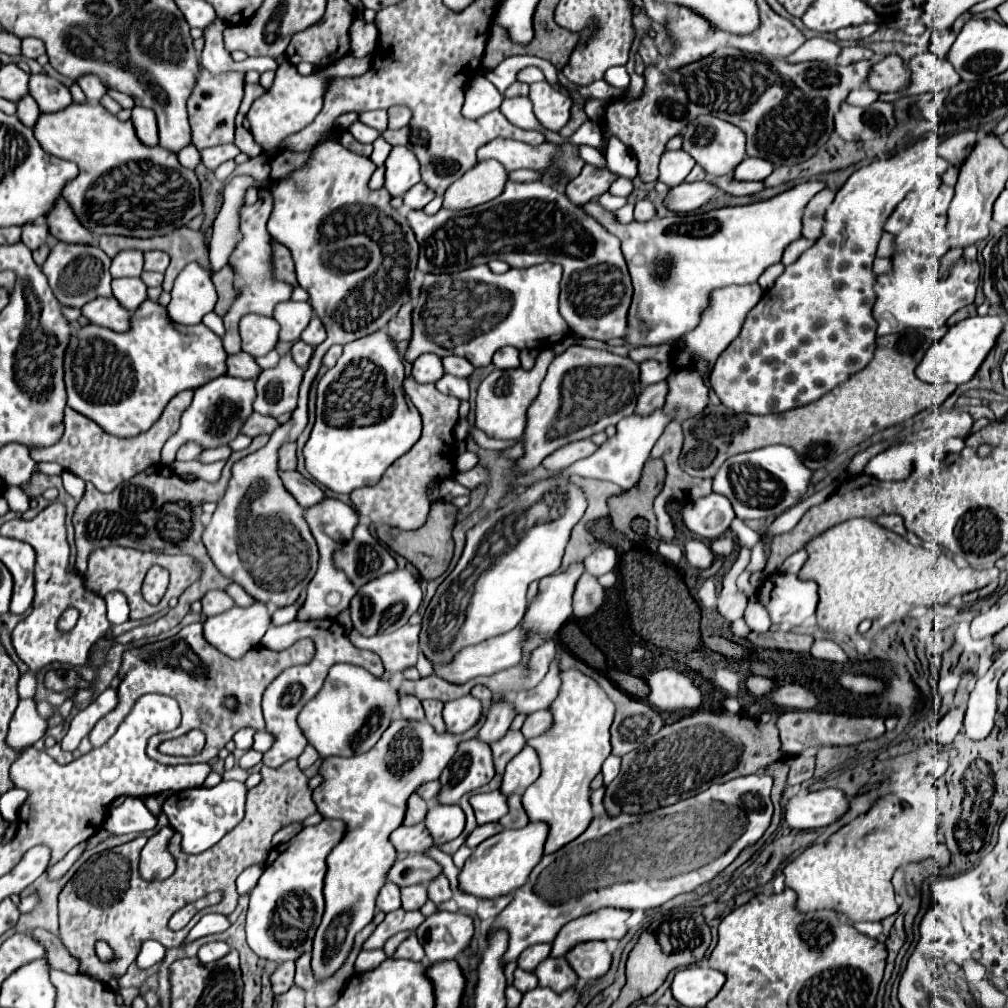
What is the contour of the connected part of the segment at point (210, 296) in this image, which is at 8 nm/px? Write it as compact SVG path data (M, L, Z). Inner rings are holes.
M191 262L177 276L171 302L167 306L169 316L177 324L199 324L201 318L213 310L217 302L217 292L211 282L211 274L199 264Z

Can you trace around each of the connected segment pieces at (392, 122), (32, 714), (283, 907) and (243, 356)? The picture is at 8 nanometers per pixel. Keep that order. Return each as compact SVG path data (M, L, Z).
M391 106L387 114L389 114L389 128L403 128L411 120L411 112L405 106Z
M21 700L17 706L17 714L11 720L9 734L7 734L7 744L21 752L31 748L39 738L45 736L47 722L39 716L35 702L33 700Z
M325 818L315 826L307 826L287 844L271 850L265 870L251 892L247 910L247 944L267 960L295 960L303 952L311 952L315 930L323 916L323 878L327 872L327 854L343 840L347 824L339 818Z
M247 352L239 354L229 354L227 356L227 374L229 376L239 376L239 378L257 378L261 368L255 364L255 358L249 356Z

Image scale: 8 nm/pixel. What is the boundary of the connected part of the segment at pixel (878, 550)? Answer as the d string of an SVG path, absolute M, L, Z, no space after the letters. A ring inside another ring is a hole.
M863 518L845 520L829 528L807 542L805 550L809 558L799 578L815 580L819 586L819 628L847 634L859 654L867 654L871 648L871 634L861 636L857 632L861 620L871 620L873 632L877 632L901 620L915 606L947 604L953 596L979 590L999 576L997 568L957 568L945 554L925 546L913 546L903 536Z

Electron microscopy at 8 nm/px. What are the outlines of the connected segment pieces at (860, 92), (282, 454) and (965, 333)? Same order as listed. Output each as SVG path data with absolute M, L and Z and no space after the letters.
M861 86L861 88L851 90L851 94L847 96L847 102L853 104L853 106L869 106L877 98L879 98L879 92L877 90L871 90L869 86Z
M295 442L283 444L279 448L279 468L281 470L295 470L297 456L295 456Z
M973 316L973 318L965 318L955 326L949 326L947 334L937 340L927 354L923 356L923 360L917 366L917 378L929 384L965 384L969 382L977 368L981 366L981 362L985 360L987 352L995 346L1001 330L1003 330L1003 318L999 316Z

